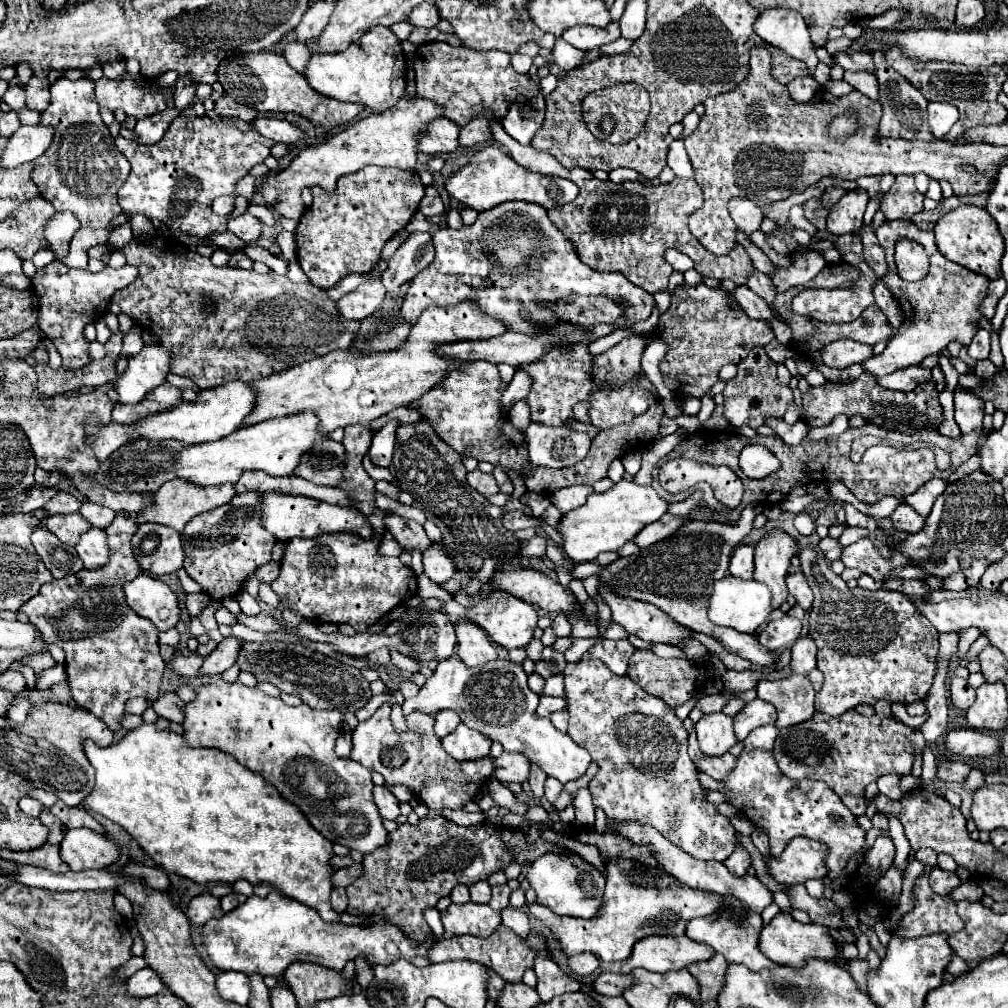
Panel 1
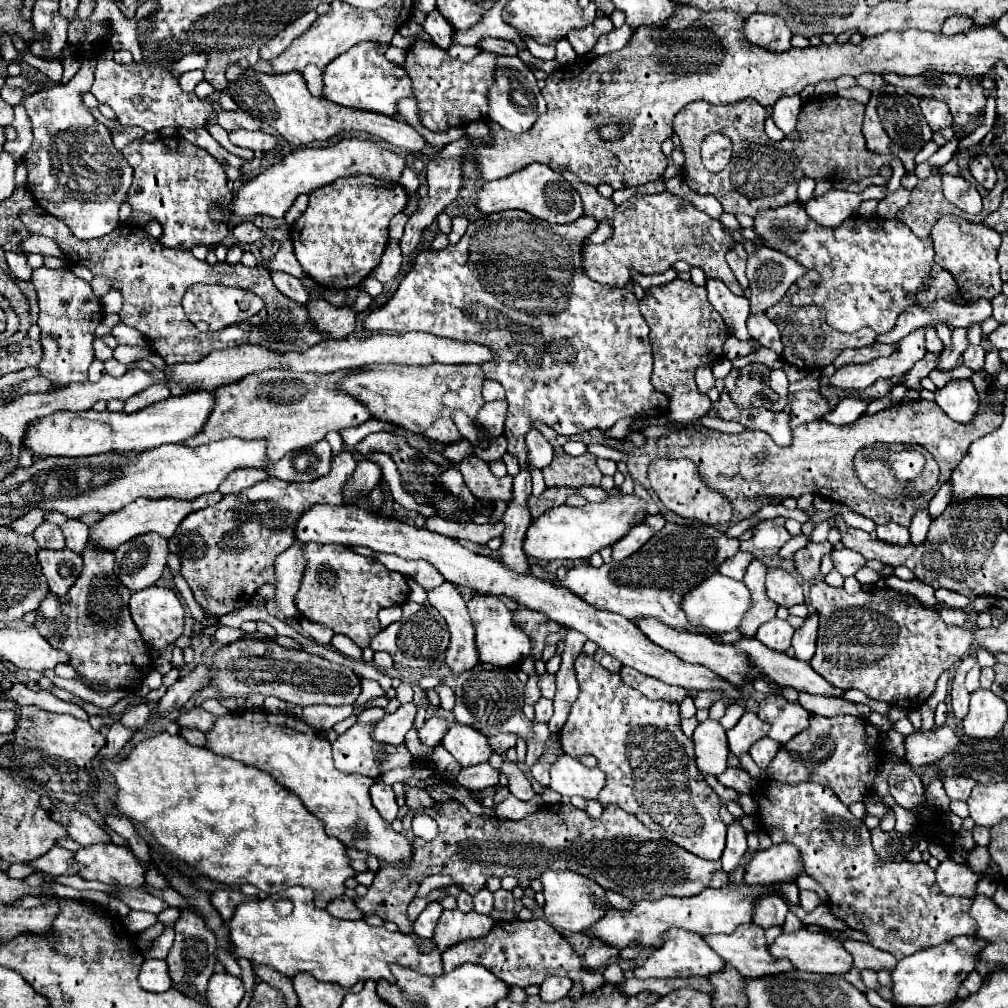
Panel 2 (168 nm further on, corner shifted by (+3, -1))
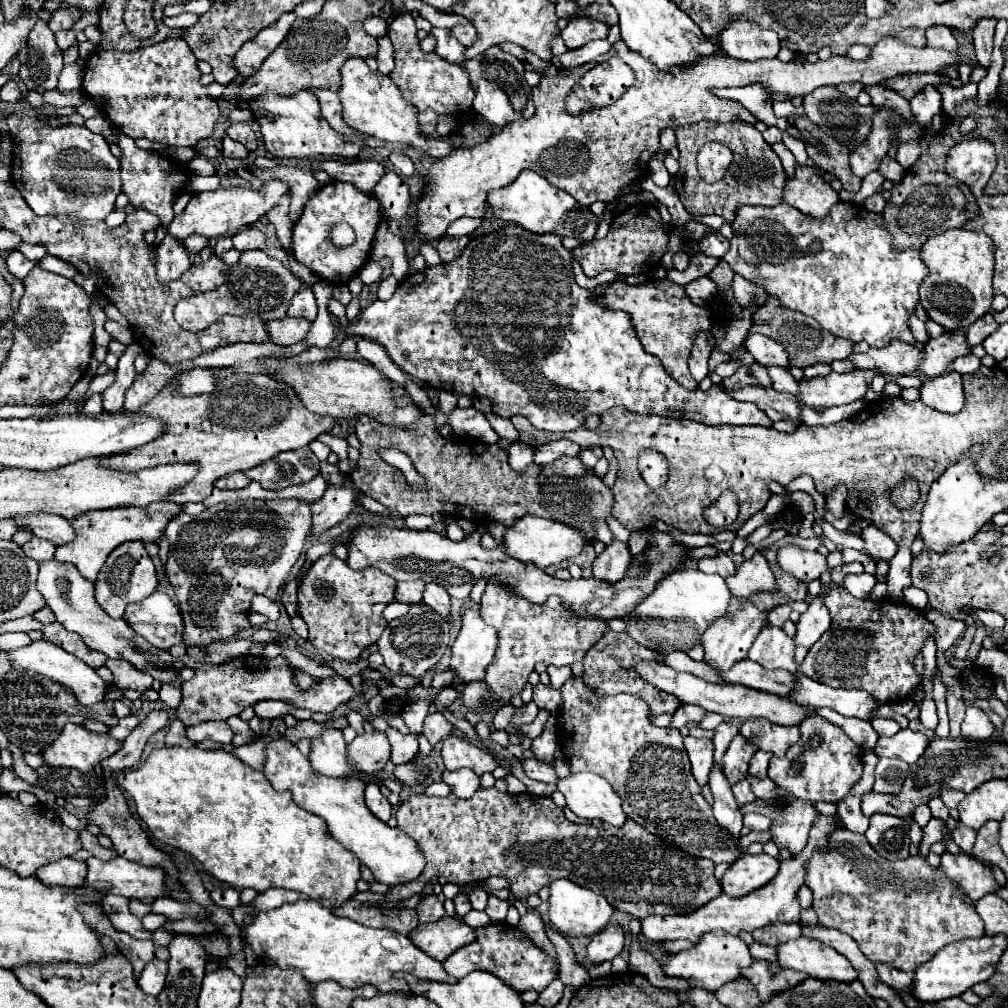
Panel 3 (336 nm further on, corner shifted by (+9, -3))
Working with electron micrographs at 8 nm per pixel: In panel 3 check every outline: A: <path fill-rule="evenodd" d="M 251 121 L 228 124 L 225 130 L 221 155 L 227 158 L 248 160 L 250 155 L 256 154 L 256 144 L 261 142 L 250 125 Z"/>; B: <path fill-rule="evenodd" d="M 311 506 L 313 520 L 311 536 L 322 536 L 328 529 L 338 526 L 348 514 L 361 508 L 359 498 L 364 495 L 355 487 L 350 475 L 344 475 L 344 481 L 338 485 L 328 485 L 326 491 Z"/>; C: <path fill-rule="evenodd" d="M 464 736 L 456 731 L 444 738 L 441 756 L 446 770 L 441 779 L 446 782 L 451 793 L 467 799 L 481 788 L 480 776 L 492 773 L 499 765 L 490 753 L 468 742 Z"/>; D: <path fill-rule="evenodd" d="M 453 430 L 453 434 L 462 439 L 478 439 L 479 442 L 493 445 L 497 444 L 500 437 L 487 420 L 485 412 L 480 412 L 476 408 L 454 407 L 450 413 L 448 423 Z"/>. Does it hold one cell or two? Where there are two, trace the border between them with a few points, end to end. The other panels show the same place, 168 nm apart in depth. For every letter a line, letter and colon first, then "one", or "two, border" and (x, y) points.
A: two, border (226, 135), (241, 141), (247, 147), (250, 154)
B: one
C: two, border (446, 769), (468, 768), (479, 776)
D: one

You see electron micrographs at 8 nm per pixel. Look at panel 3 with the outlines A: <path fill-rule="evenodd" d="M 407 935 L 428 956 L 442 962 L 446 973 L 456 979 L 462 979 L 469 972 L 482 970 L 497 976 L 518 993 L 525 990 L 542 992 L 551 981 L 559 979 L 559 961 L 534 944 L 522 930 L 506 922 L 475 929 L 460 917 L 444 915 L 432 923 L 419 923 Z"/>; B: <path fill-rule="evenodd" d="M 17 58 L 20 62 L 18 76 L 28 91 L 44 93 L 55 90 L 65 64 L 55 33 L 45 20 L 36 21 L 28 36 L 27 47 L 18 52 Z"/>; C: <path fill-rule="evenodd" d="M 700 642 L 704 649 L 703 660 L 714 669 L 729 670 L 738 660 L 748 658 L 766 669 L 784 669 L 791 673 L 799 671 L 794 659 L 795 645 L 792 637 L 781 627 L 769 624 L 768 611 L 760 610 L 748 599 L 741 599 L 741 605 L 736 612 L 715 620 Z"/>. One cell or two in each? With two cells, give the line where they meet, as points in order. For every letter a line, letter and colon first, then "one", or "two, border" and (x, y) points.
A: two, border (476, 929), (475, 937), (472, 941), (462, 945), (442, 962)
B: one
C: two, border (767, 622), (754, 637), (747, 650), (747, 657)

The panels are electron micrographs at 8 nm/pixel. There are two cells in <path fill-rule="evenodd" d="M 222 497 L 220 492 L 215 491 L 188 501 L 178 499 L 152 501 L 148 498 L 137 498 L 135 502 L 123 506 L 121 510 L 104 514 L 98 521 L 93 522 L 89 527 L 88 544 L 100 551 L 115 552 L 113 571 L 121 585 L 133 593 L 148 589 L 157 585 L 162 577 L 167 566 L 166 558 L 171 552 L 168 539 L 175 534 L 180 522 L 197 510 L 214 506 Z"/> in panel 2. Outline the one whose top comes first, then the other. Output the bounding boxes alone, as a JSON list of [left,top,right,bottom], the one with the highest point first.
[[88,491,223,552],[113,533,170,593]]

